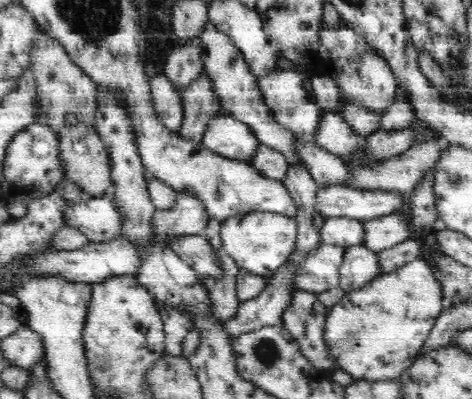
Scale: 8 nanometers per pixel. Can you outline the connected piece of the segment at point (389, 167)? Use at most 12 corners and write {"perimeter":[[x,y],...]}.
{"perimeter":[[427,141],[376,166],[350,167],[347,185],[409,195],[445,146]]}

